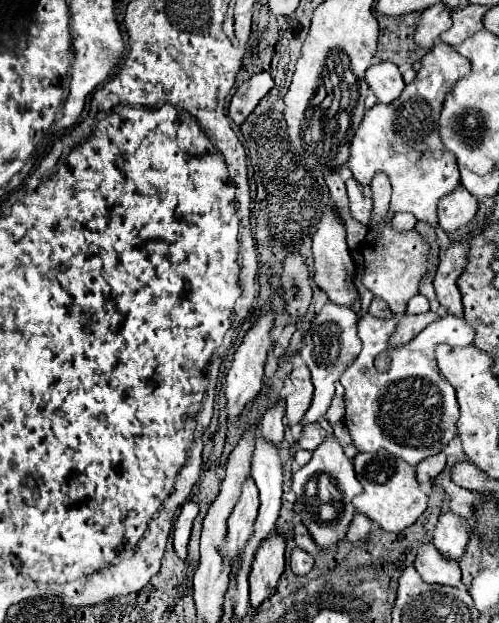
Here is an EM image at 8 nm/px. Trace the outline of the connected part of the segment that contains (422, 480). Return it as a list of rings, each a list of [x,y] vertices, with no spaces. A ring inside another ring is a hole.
[[[445,453],[433,455],[431,459],[423,459],[423,463],[417,465],[417,481],[427,491],[431,487],[431,479],[437,477],[445,467]]]

